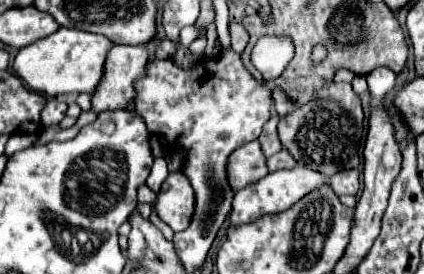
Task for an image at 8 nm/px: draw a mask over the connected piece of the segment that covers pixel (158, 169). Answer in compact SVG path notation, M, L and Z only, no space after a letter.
M156 159L156 161L154 161L154 165L152 165L152 173L150 173L150 177L148 177L146 185L148 185L154 193L158 193L160 185L162 185L162 181L164 181L166 177L168 177L166 161L164 161L164 159Z

